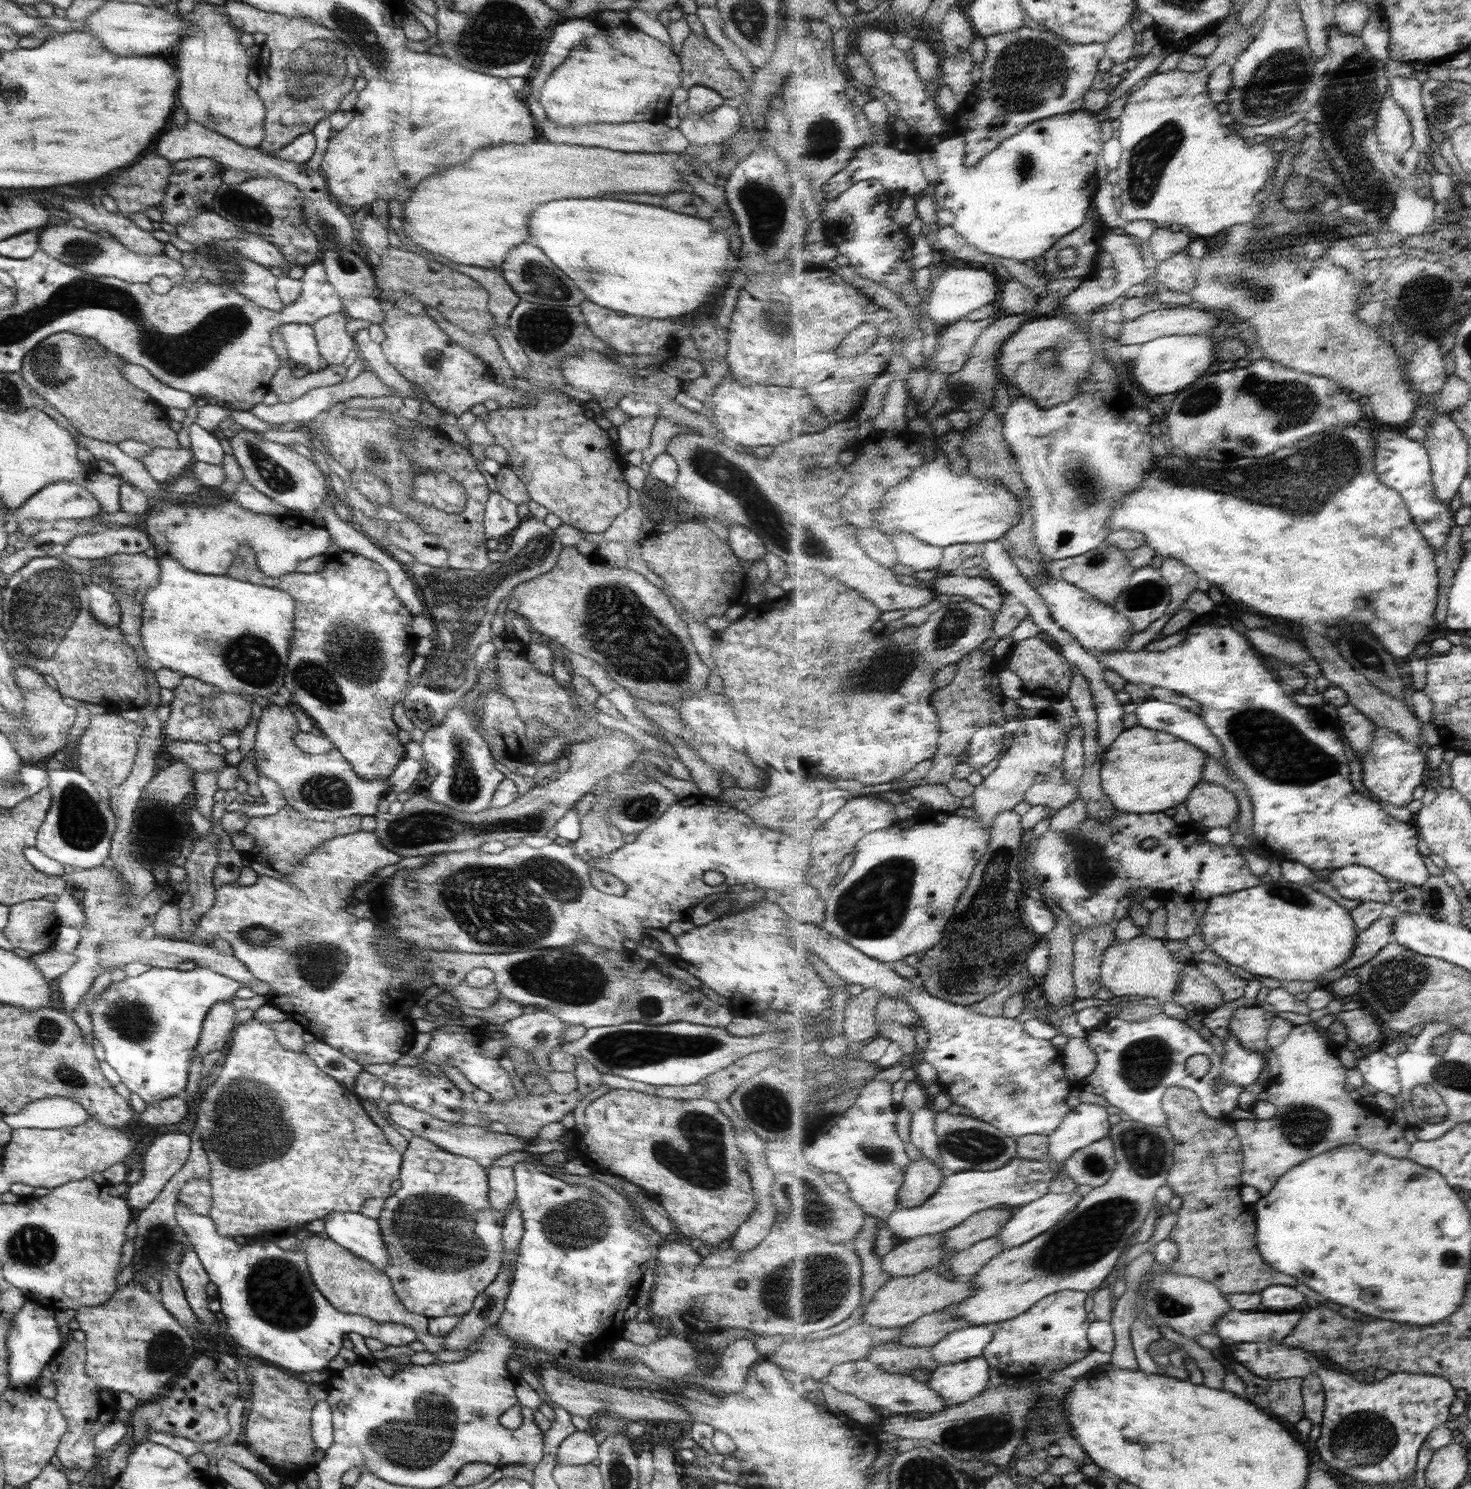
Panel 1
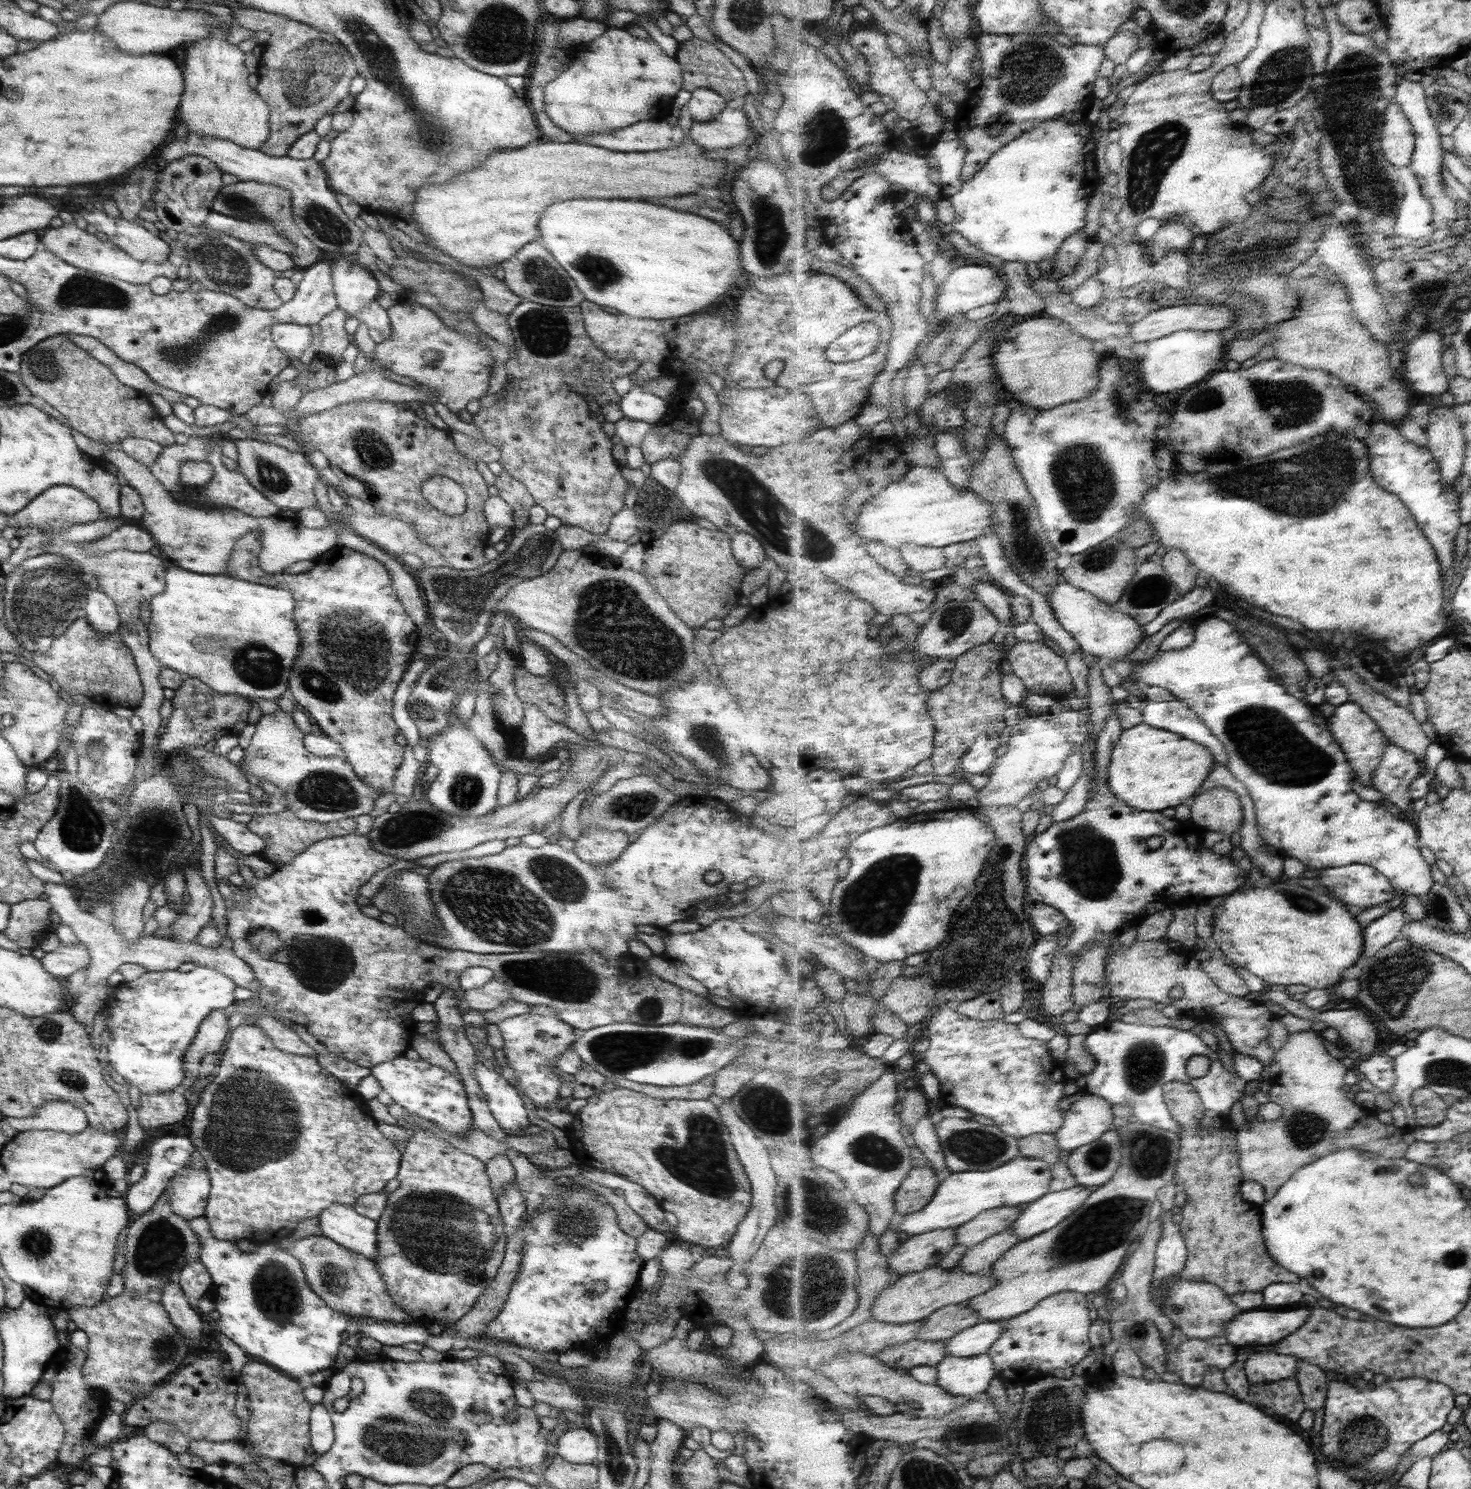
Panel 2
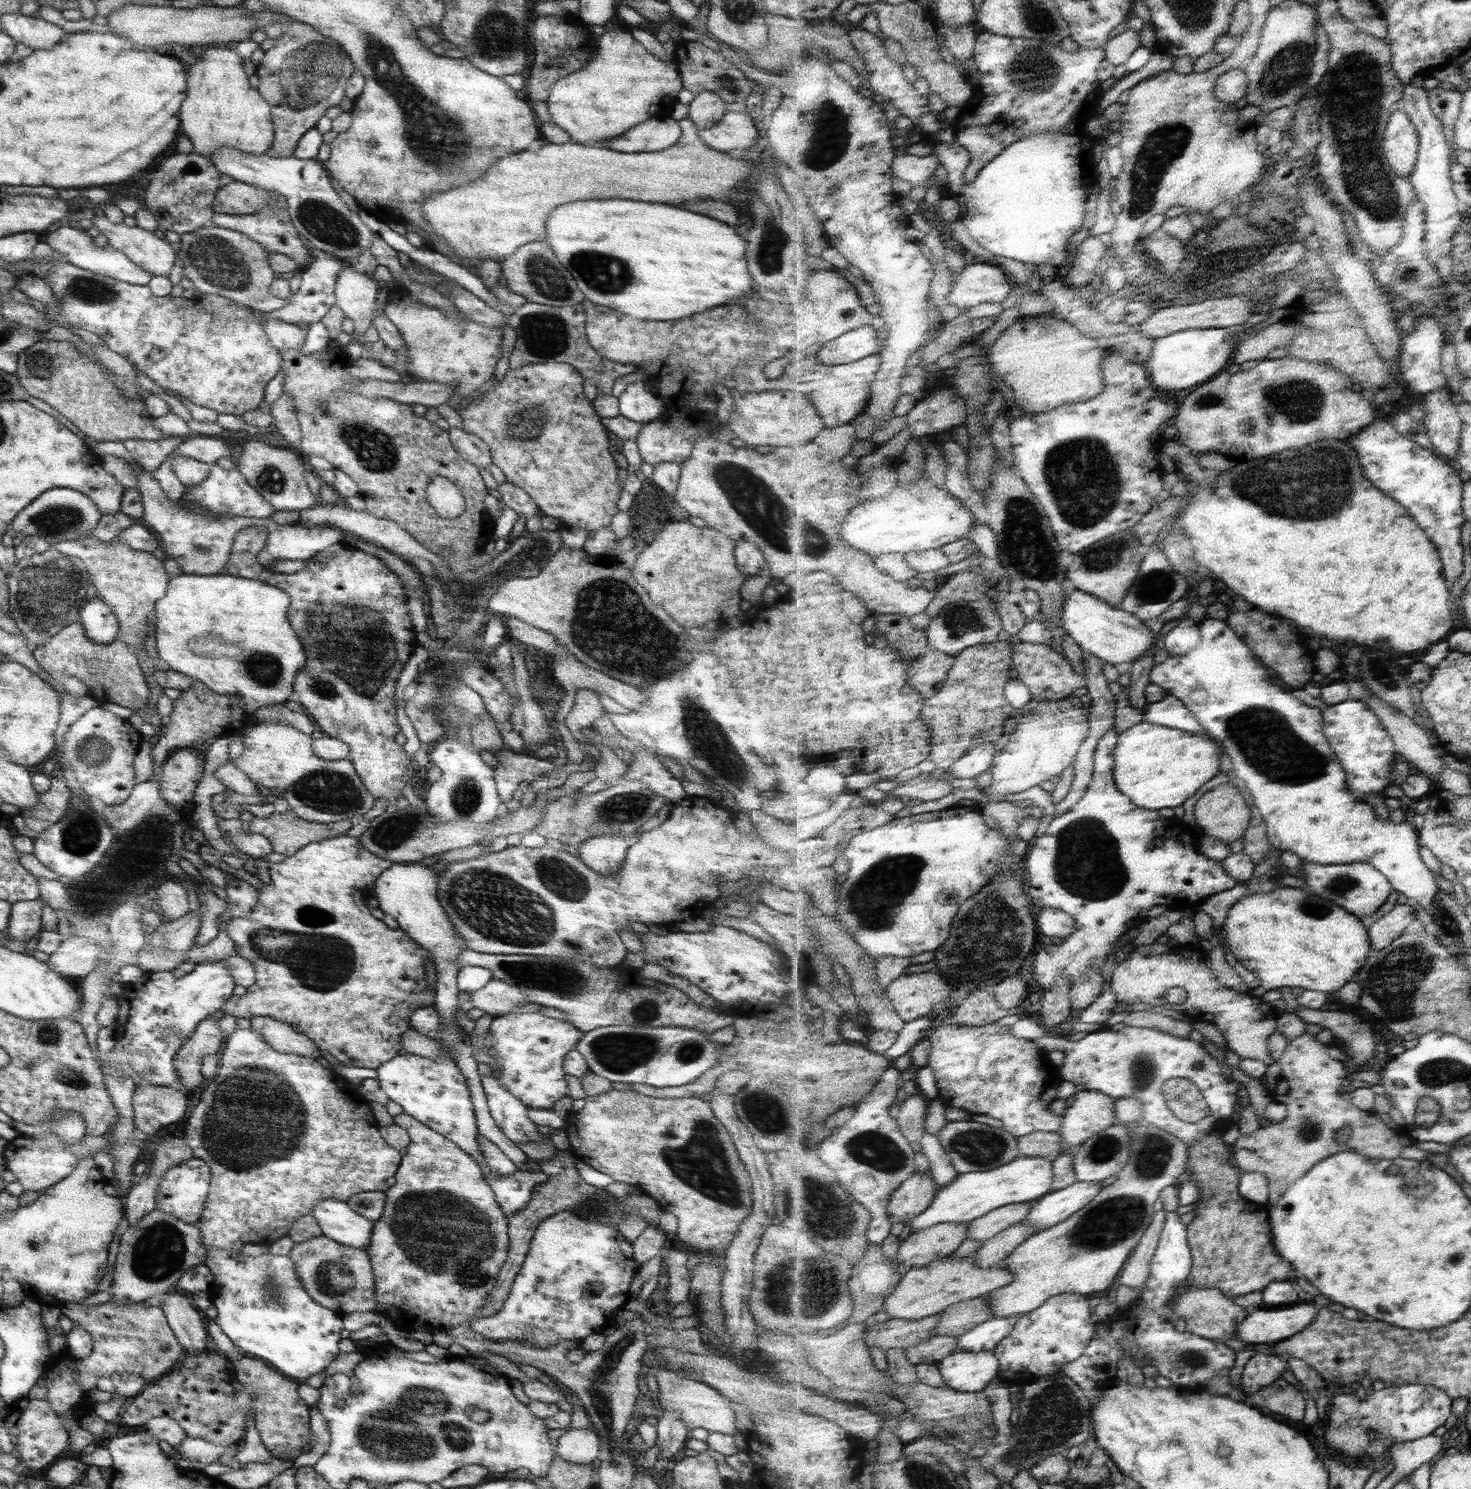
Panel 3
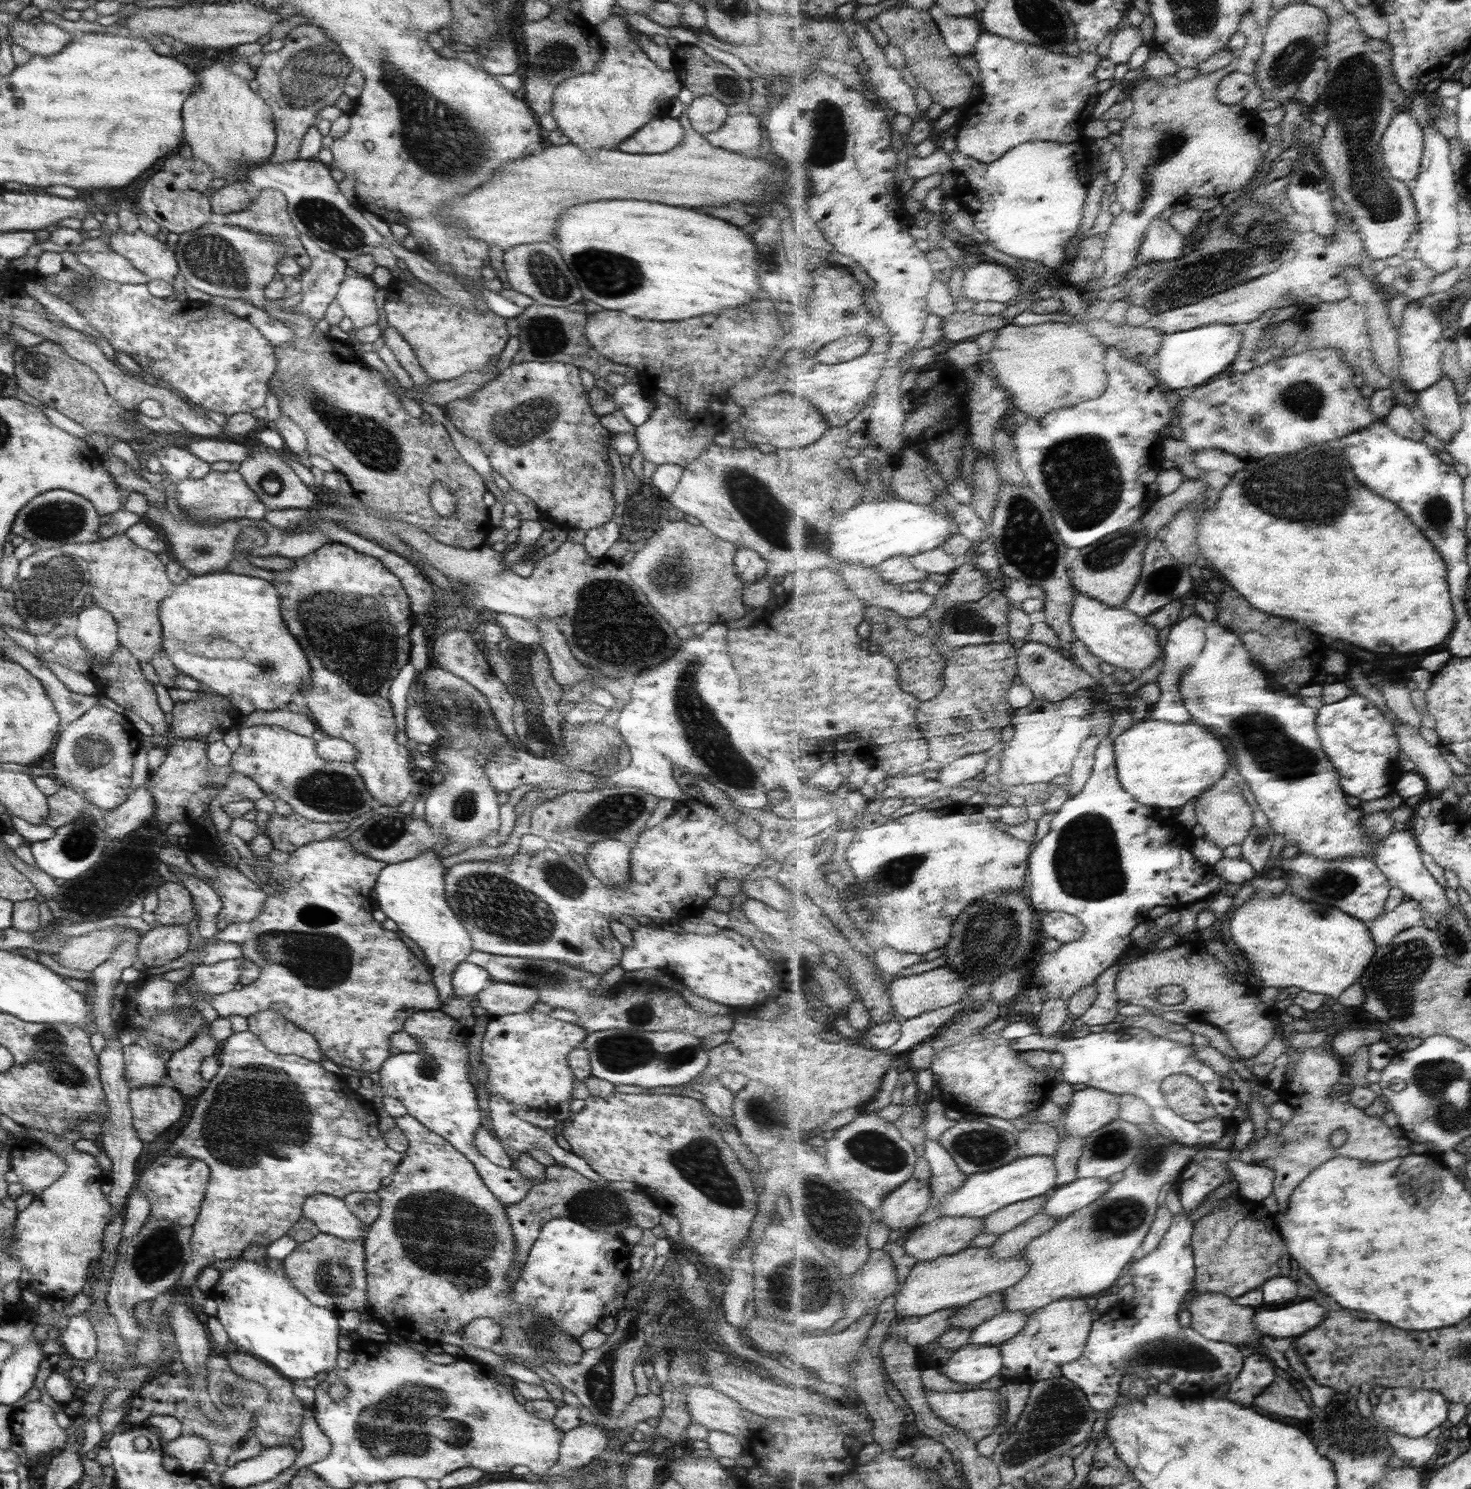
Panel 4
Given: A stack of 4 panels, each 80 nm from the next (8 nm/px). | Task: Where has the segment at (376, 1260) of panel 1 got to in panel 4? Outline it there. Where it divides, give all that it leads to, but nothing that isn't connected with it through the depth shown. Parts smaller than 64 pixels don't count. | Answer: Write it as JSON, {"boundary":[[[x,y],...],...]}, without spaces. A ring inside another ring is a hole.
{"boundary":[[[317,1194],[309,1196],[301,1207],[302,1216],[311,1220],[320,1234],[342,1239],[356,1239],[362,1231],[360,1222],[344,1205],[333,1196]]]}

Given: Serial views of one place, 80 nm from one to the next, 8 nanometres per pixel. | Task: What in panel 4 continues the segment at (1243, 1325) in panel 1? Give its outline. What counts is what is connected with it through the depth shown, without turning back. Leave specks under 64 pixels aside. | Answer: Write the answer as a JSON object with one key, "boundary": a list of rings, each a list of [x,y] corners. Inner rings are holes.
{"boundary":[[[1307,1300],[1301,1304],[1293,1304],[1289,1308],[1256,1312],[1255,1328],[1262,1337],[1268,1336],[1279,1340],[1297,1338],[1323,1324],[1325,1316],[1327,1310],[1321,1304]]]}

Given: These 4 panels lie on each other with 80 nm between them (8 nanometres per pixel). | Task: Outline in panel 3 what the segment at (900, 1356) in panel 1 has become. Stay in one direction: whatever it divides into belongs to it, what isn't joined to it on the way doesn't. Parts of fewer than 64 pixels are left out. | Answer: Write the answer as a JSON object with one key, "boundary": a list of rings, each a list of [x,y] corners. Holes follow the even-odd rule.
{"boundary":[[[935,1336],[917,1346],[905,1348],[905,1350],[909,1360],[916,1365],[938,1364],[958,1351],[959,1339],[960,1336]]]}

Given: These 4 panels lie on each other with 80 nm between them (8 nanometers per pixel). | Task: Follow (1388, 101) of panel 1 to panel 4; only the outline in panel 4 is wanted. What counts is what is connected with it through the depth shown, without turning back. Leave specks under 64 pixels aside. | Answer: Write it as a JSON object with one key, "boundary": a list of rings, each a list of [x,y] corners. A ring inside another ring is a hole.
{"boundary":[[[1399,111],[1380,142],[1385,151],[1388,176],[1407,185],[1419,176],[1425,150],[1424,136],[1425,132],[1413,114]]]}

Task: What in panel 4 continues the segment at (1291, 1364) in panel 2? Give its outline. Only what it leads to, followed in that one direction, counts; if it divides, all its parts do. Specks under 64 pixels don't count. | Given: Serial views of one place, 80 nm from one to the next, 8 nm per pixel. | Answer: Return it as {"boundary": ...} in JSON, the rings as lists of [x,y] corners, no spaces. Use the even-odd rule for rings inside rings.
{"boundary":[[[1260,1352],[1249,1355],[1224,1398],[1242,1403],[1245,1407],[1253,1407],[1254,1400],[1278,1377],[1280,1371],[1274,1366],[1273,1361]]]}

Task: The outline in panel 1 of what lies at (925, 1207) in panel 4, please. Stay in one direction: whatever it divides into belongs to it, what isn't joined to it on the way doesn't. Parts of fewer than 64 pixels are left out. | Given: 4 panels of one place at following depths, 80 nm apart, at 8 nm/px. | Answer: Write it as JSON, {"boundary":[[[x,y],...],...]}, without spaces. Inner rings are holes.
{"boundary":[[[925,1156],[912,1161],[900,1191],[900,1207],[921,1206],[939,1191],[946,1178],[939,1167],[937,1162]]]}

